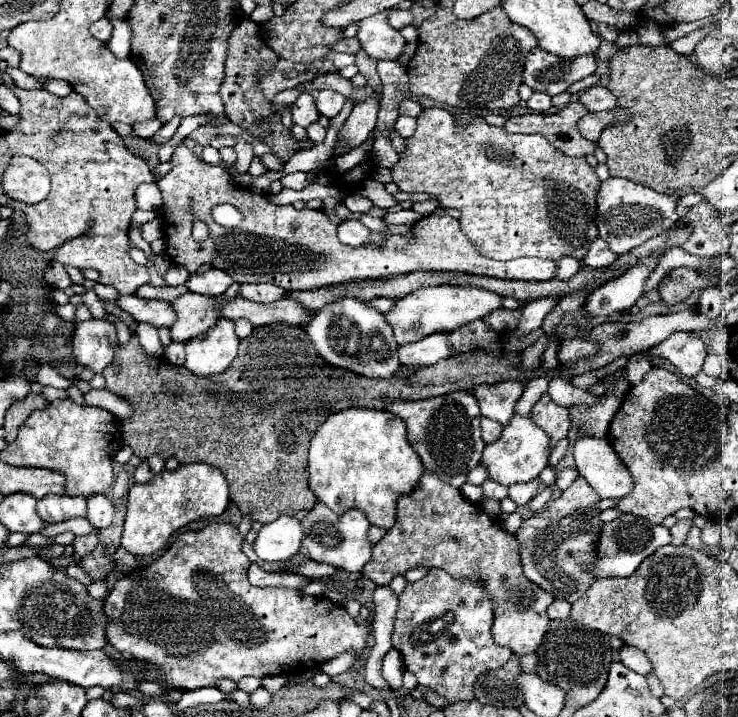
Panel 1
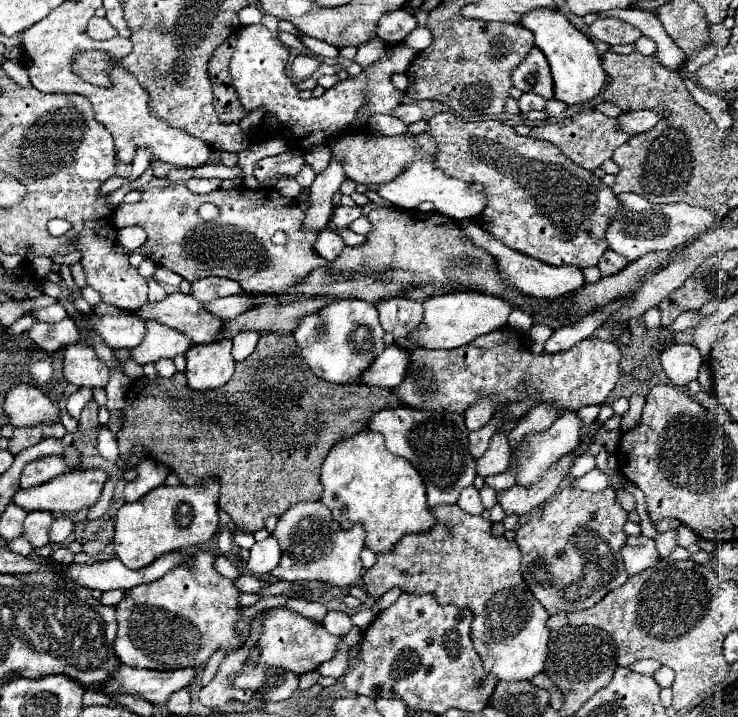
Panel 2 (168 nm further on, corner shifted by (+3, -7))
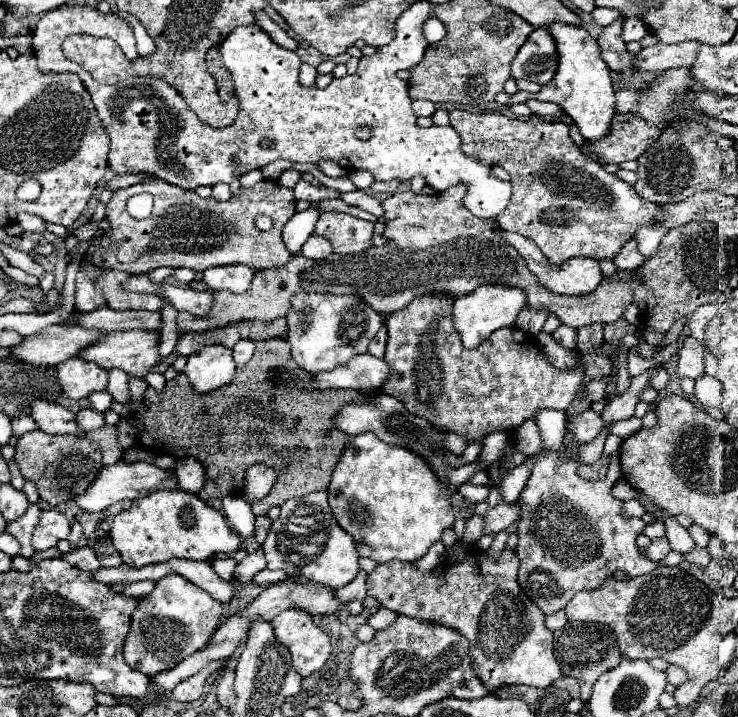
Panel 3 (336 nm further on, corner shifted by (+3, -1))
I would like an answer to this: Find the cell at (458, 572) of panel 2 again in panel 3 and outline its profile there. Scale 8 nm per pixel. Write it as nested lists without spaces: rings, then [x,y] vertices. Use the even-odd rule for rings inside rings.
[[[508,548],[500,554],[498,560],[490,558],[486,552],[470,552],[464,558],[464,562],[448,564],[444,578],[438,580],[432,572],[424,574],[424,572],[418,572],[408,562],[390,560],[386,564],[378,564],[370,572],[366,580],[366,588],[368,588],[368,596],[376,598],[388,610],[418,618],[430,626],[454,628],[456,632],[466,636],[470,642],[472,670],[482,680],[482,684],[486,684],[488,692],[494,692],[496,688],[502,688],[508,684],[548,688],[558,678],[562,678],[562,670],[554,658],[554,640],[552,640],[552,632],[546,630],[544,626],[542,610],[536,604],[532,604],[530,598],[518,588],[518,582],[516,582],[518,566],[520,566],[520,560],[516,558],[516,552]]]

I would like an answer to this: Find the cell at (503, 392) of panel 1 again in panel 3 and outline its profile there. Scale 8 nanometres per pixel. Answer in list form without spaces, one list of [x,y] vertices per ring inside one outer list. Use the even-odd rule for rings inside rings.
[[[562,324],[552,336],[554,336],[554,340],[560,342],[564,348],[570,348],[570,350],[576,348],[576,330],[574,330],[574,328]]]

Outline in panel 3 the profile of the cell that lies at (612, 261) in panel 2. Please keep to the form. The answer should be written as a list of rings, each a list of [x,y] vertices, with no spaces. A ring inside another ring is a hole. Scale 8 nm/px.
[[[636,240],[626,242],[620,250],[620,254],[614,258],[614,264],[618,266],[618,270],[638,270],[644,262],[646,262],[646,258],[640,254]]]

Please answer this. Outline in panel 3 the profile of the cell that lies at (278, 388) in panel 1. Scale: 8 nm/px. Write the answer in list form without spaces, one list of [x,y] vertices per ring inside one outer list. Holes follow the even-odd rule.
[[[272,338],[272,340],[266,340],[266,342],[256,342],[256,352],[254,352],[252,360],[250,360],[248,364],[244,364],[242,368],[236,370],[234,382],[230,382],[230,386],[218,388],[218,390],[214,390],[214,392],[210,392],[210,394],[198,394],[198,392],[192,390],[186,374],[178,374],[176,380],[166,382],[166,388],[164,388],[162,392],[156,392],[156,390],[148,388],[148,390],[146,390],[146,400],[148,400],[148,406],[150,406],[150,408],[148,408],[146,412],[138,412],[138,414],[136,414],[136,416],[140,418],[140,422],[142,422],[140,428],[138,428],[138,444],[140,444],[142,448],[154,452],[154,454],[160,454],[160,456],[162,456],[162,454],[168,454],[168,456],[174,456],[174,458],[192,456],[192,458],[196,458],[198,462],[202,462],[202,466],[206,468],[206,484],[204,484],[204,490],[202,490],[198,496],[200,496],[202,500],[206,500],[206,502],[208,502],[208,500],[222,500],[222,498],[226,498],[226,496],[240,496],[240,494],[242,494],[242,488],[244,488],[244,474],[246,474],[246,470],[248,470],[254,462],[270,464],[270,466],[278,472],[278,482],[274,484],[274,488],[270,490],[270,494],[268,494],[264,500],[252,504],[254,516],[264,516],[272,506],[282,506],[282,504],[284,504],[286,500],[290,500],[290,498],[300,498],[300,496],[306,496],[306,494],[310,494],[310,492],[326,490],[328,484],[330,484],[332,470],[334,470],[334,466],[336,466],[336,462],[338,462],[338,458],[340,458],[340,454],[342,454],[342,450],[344,450],[344,442],[346,442],[346,438],[348,438],[344,432],[336,430],[332,418],[334,418],[334,414],[336,414],[342,406],[346,406],[346,404],[350,404],[350,402],[366,402],[368,396],[362,394],[362,392],[358,392],[358,390],[336,390],[336,392],[330,390],[330,392],[320,392],[320,390],[292,388],[290,384],[284,384],[284,386],[278,386],[278,388],[276,388],[274,384],[268,382],[266,376],[268,376],[272,370],[276,370],[278,366],[286,366],[286,370],[290,370],[290,374],[292,374],[292,372],[302,372],[302,374],[306,374],[304,370],[300,370],[300,368],[294,364],[294,360],[292,360],[292,356],[290,356],[290,344],[288,344],[288,340],[284,340],[284,338]]]

